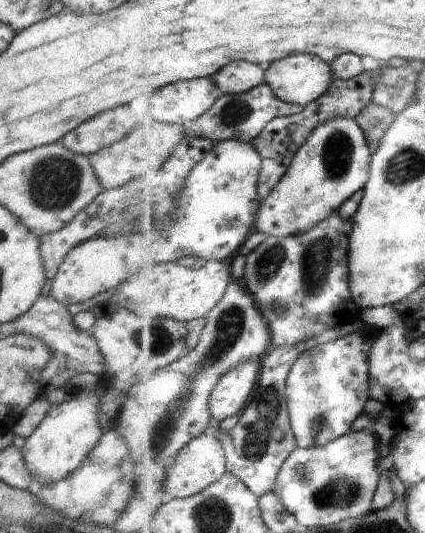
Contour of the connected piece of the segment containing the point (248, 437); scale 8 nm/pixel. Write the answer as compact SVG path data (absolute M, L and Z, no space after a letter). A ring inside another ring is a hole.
M353 318L351 322L340 325L338 328L332 328L328 332L308 340L306 344L274 347L272 353L269 353L262 363L260 387L256 389L252 403L247 405L246 411L240 416L236 429L226 433L224 429L220 429L220 422L212 419L209 432L221 439L224 449L228 453L228 469L230 472L236 473L240 479L244 479L244 483L259 498L275 491L284 463L287 463L292 453L299 448L299 442L294 435L295 430L290 423L291 411L287 396L287 383L295 365L311 347L315 348L322 344L338 341L365 327L365 324Z

